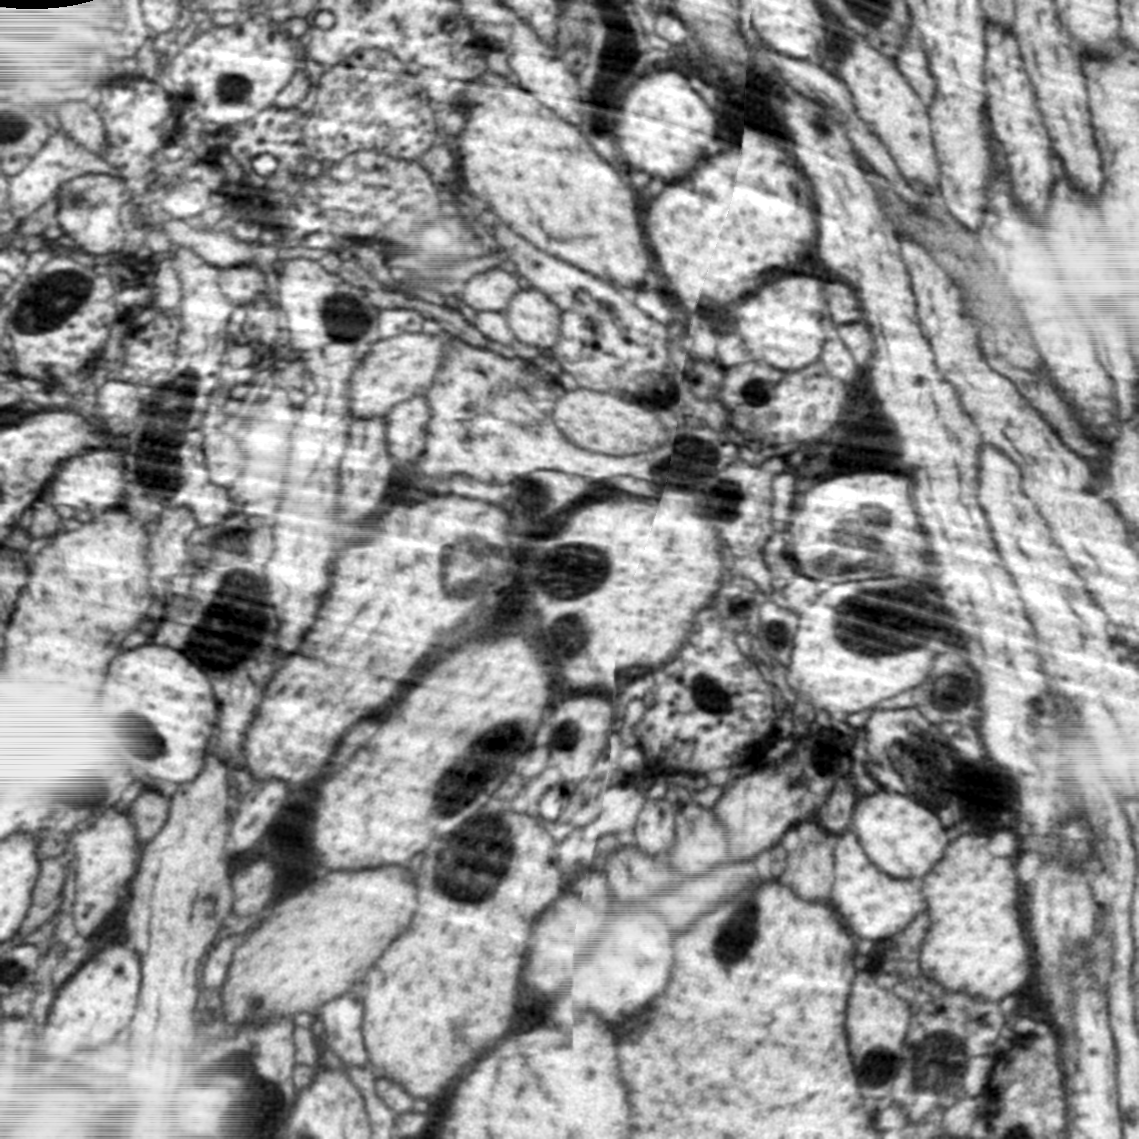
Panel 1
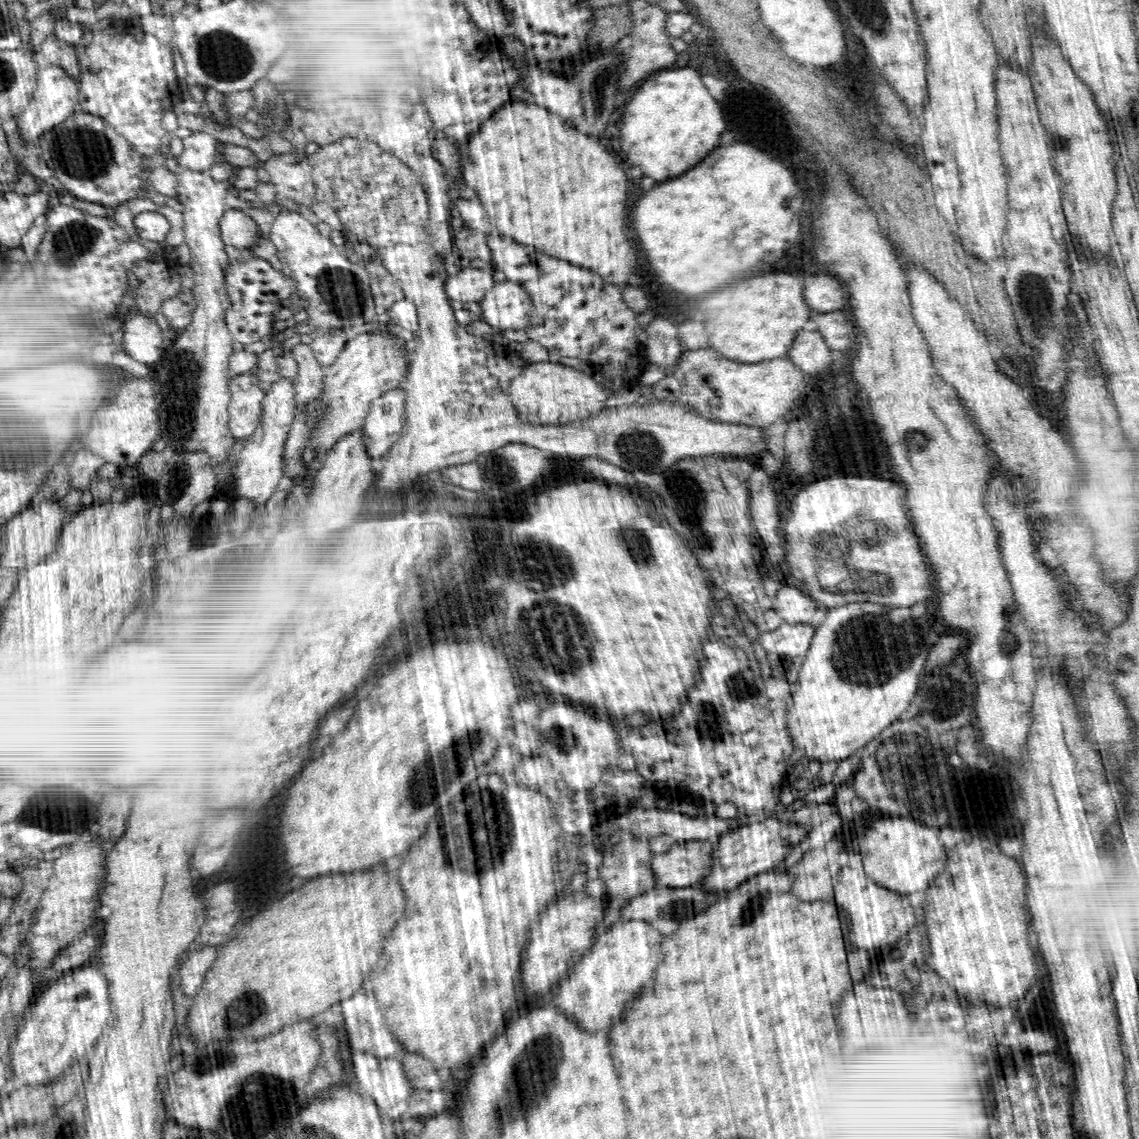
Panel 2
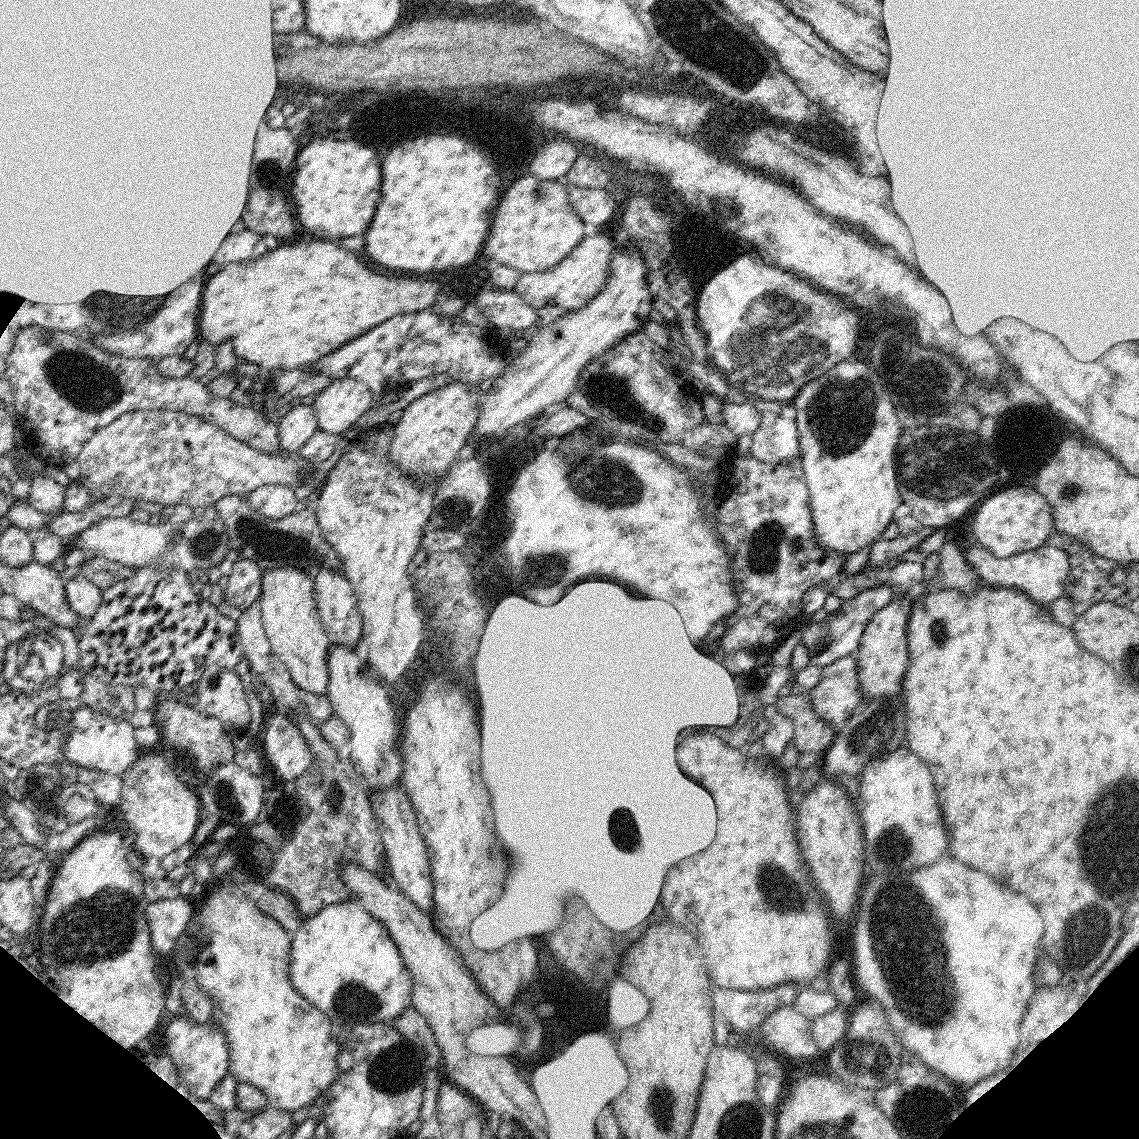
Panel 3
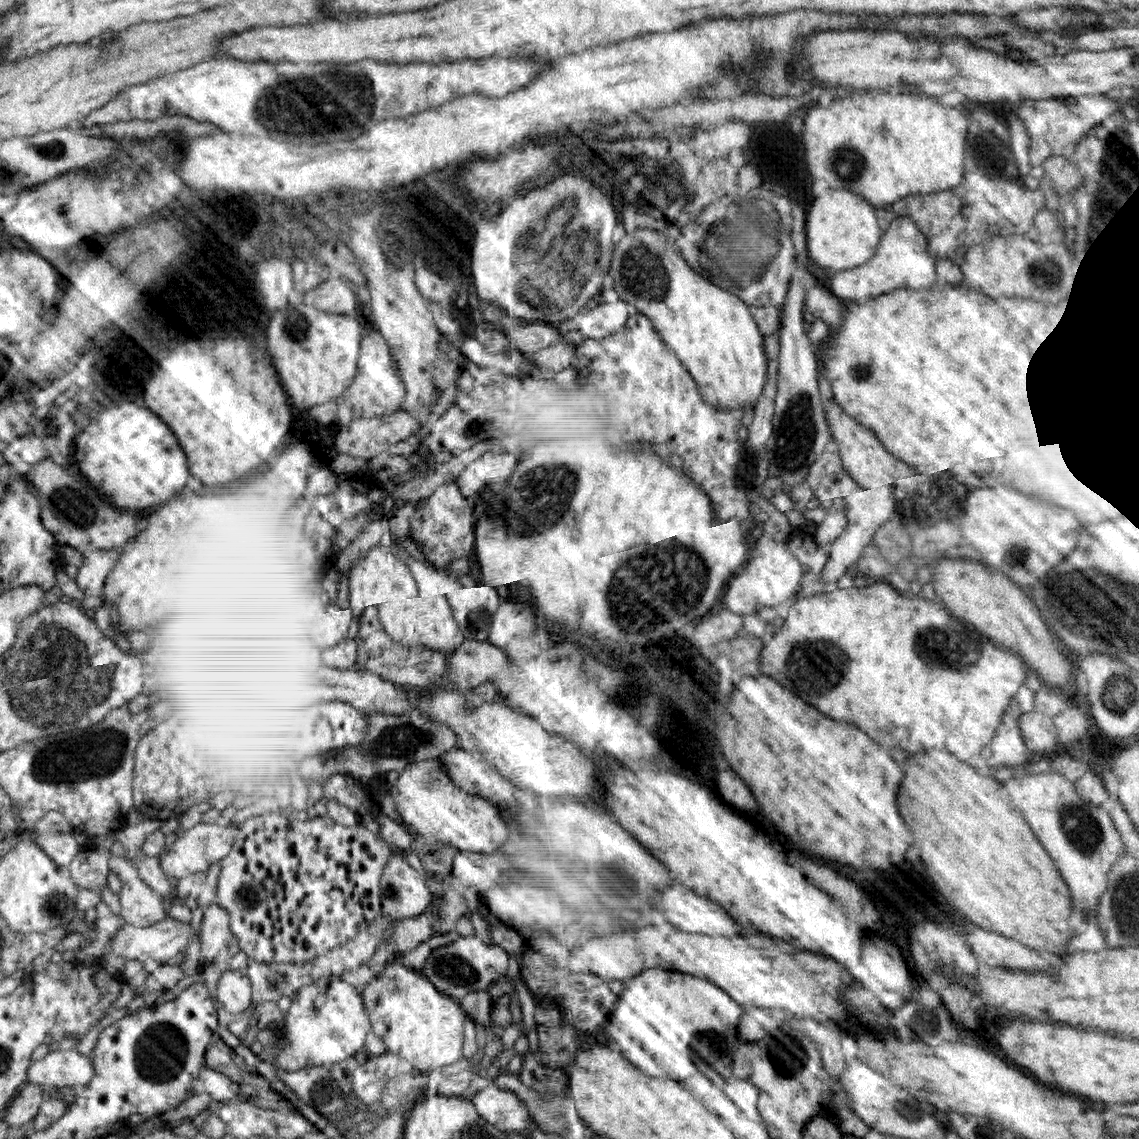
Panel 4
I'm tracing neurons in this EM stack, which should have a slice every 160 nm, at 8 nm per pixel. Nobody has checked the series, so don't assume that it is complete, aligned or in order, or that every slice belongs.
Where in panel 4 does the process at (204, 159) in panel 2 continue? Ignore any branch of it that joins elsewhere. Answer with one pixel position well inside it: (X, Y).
(141, 906)

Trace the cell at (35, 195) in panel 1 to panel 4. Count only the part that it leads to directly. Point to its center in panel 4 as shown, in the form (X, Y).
(61, 1068)

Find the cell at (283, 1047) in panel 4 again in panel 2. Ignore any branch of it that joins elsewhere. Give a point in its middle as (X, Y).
(144, 341)

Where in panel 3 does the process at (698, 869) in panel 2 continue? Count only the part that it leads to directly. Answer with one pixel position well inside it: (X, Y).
(836, 695)

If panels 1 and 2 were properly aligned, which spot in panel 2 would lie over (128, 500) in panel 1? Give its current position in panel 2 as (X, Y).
(152, 462)

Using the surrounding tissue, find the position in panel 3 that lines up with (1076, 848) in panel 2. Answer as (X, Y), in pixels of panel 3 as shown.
(1127, 415)

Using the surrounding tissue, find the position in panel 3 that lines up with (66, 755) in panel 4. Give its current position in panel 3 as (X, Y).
(68, 365)

